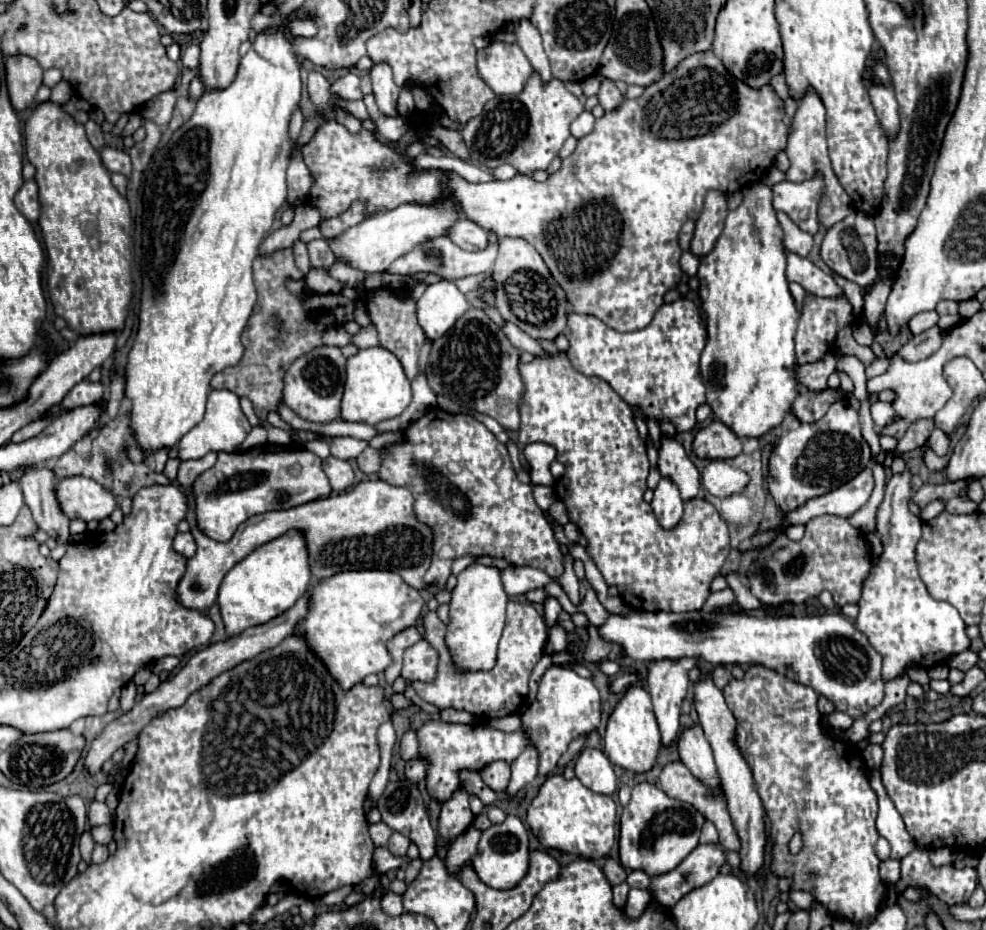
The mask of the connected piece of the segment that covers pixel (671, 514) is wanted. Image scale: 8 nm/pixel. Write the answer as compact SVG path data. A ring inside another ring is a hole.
M661 477L659 485L655 489L651 507L653 507L653 513L663 529L673 529L683 517L683 501L679 497L679 491L665 477Z

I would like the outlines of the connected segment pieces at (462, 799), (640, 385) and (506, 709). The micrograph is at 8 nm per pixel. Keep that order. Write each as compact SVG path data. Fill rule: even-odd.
M459 789L449 801L441 805L441 815L439 815L439 843L437 849L443 849L449 841L457 839L461 833L465 833L465 825L474 820L474 815L469 806L469 794L465 789Z
M679 299L673 303L665 303L653 317L653 321L633 333L619 333L611 327L607 327L601 319L593 317L593 315L579 315L579 313L569 313L567 315L567 329L563 331L565 337L569 339L569 349L567 349L567 357L571 361L571 365L591 377L601 377L605 379L629 405L635 405L643 411L643 417L647 419L655 419L657 423L667 421L673 423L677 433L685 433L691 431L697 425L695 413L697 407L705 403L705 385L703 385L703 377L699 373L699 359L701 359L701 351L707 345L707 327L705 327L705 319L701 315L701 311L697 309L697 305L689 299Z
M509 601L507 605L507 625L499 643L499 657L497 665L491 671L465 671L463 675L455 671L453 661L449 657L449 651L445 647L445 623L439 621L435 611L427 611L423 615L423 627L425 627L425 641L437 651L439 663L437 663L437 677L431 683L423 681L413 681L415 693L427 701L437 705L439 709L463 709L475 717L503 717L515 713L515 709L523 703L527 695L527 685L529 685L529 675L537 661L543 655L545 643L547 643L547 627L541 619L541 615L535 611L531 603L523 601Z

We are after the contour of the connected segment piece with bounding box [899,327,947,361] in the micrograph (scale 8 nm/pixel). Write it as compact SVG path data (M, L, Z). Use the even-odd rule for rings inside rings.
M931 327L919 335L915 335L901 351L899 355L905 357L905 361L921 361L921 359L927 359L929 355L933 355L941 343L943 343L943 337L945 337L945 329L941 327Z

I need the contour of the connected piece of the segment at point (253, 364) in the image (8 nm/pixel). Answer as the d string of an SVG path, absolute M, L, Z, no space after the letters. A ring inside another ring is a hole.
M281 249L271 257L257 257L253 261L253 281L257 287L257 303L247 321L247 327L241 335L245 345L245 355L235 367L227 367L217 373L211 381L213 389L229 389L239 397L247 397L253 403L257 417L265 419L269 411L275 411L281 401L281 379L289 365L311 351L313 347L323 345L321 333L327 327L341 325L353 319L355 301L343 295L309 295L295 297L285 287L285 277L303 279L303 273L293 261L291 249Z

